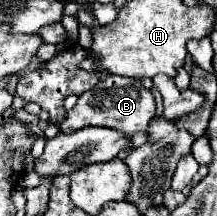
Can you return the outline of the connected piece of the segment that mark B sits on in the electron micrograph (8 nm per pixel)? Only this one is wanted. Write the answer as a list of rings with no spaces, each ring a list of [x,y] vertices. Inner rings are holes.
[[[105,76],[97,86],[83,92],[77,104],[67,112],[63,124],[59,124],[61,132],[75,132],[85,126],[105,126],[111,130],[119,130],[125,136],[133,136],[137,132],[147,132],[151,118],[155,116],[155,100],[151,90],[147,90],[139,80],[123,78],[123,76]]]

